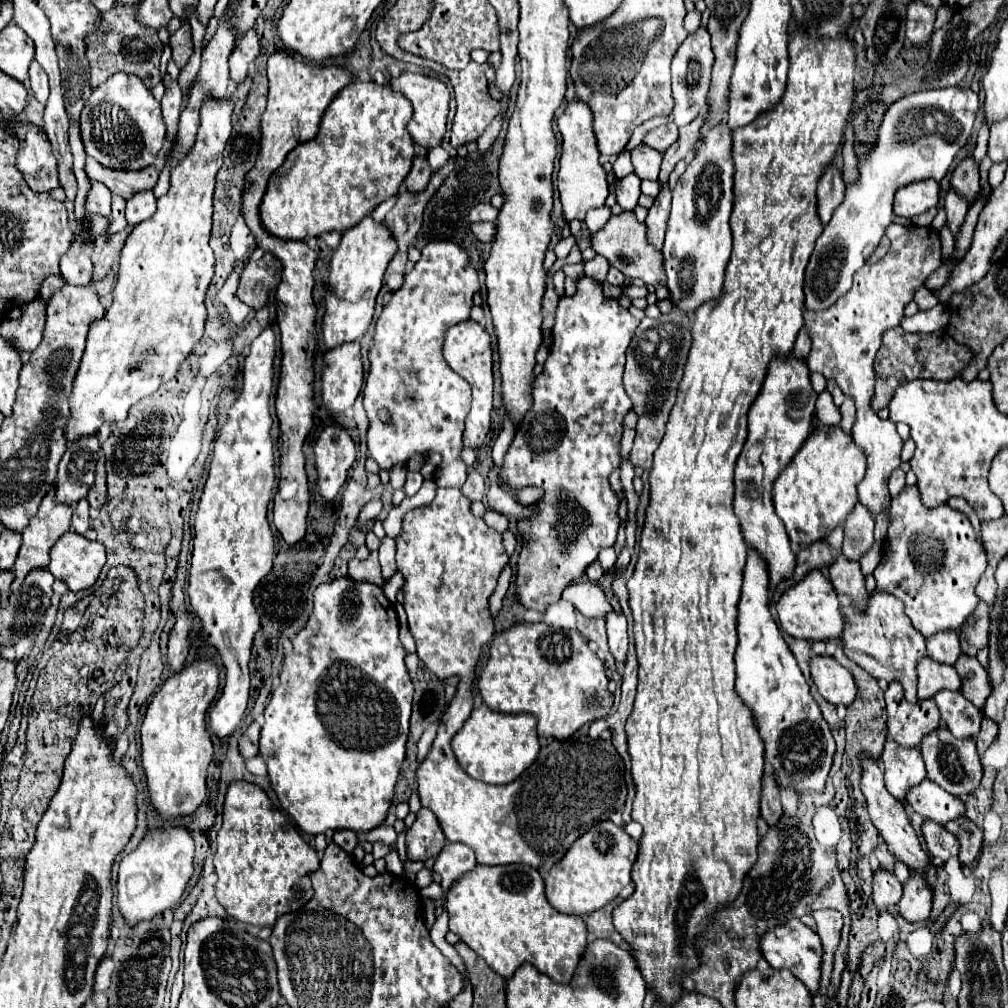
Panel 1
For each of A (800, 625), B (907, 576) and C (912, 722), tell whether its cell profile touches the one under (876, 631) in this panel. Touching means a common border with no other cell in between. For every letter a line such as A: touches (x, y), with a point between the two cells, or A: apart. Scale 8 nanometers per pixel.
A: touches (844, 618)
B: touches (904, 611)
C: touches (903, 693)

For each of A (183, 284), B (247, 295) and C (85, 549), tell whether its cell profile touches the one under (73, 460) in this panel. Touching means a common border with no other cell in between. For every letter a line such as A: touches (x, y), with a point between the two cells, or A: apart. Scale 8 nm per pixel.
A: touches (82, 435)
B: apart
C: apart

